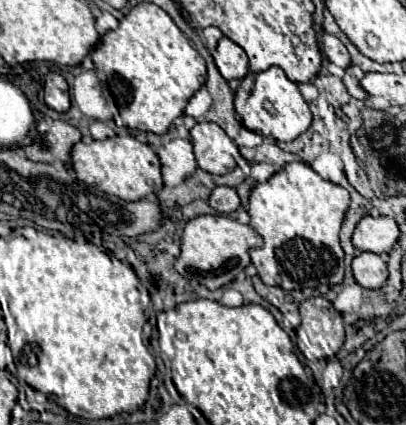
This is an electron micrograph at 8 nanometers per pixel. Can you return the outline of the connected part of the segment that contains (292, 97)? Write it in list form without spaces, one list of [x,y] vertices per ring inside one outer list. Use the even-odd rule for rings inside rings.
[[[270,67],[262,73],[248,73],[236,91],[234,109],[246,129],[256,131],[264,137],[272,137],[276,141],[292,141],[300,133],[304,133],[312,123],[310,107],[302,99],[298,85],[290,81],[280,67]],[[264,103],[270,103],[274,107],[274,113],[268,113]]]

